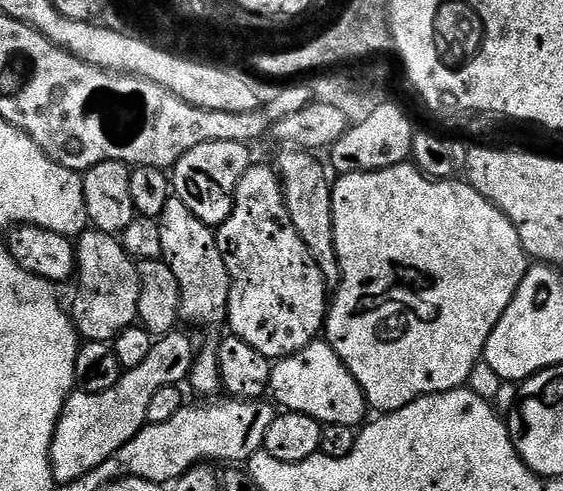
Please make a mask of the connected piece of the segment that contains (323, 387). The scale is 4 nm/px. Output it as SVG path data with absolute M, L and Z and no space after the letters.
M315 341L287 359L277 360L270 368L269 394L274 395L273 402L279 408L307 415L323 425L357 428L367 418L366 395L342 364L342 358L325 341Z

